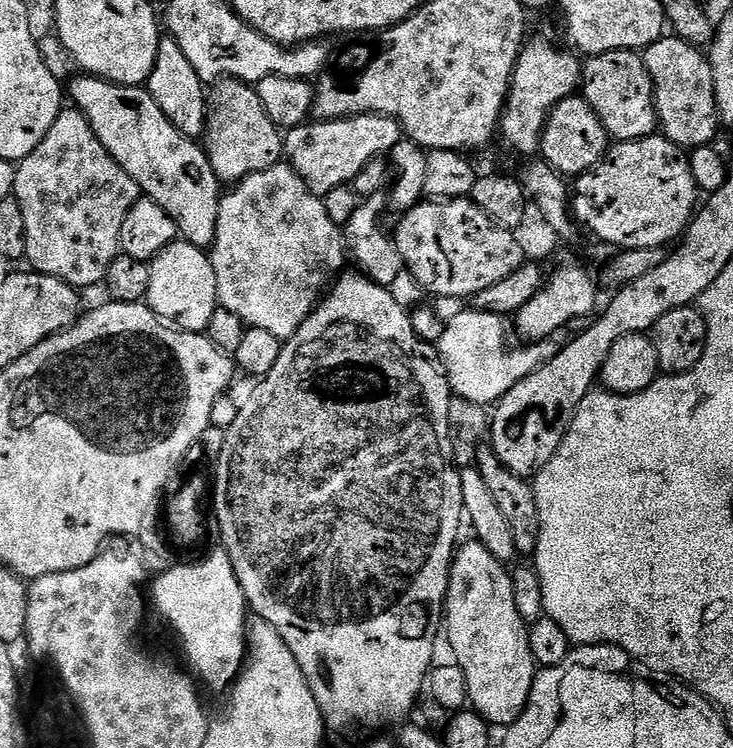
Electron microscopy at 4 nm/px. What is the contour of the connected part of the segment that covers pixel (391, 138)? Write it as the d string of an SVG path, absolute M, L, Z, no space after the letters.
M351 116L345 120L318 120L299 124L296 128L287 129L283 137L284 151L292 168L306 182L306 186L316 196L328 198L335 188L343 184L351 185L356 175L372 159L378 159L391 153L392 148L402 139L402 129L399 121L394 116Z

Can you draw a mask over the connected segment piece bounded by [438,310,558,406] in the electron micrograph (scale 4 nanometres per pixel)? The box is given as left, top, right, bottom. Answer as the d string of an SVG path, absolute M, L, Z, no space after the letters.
M467 310L453 321L445 323L438 351L444 361L444 368L448 371L448 384L453 393L472 403L495 405L515 384L522 382L522 378L554 358L558 350L557 345L552 345L551 339L528 342L520 346L524 348L512 348L511 339L513 340L509 321L498 314Z

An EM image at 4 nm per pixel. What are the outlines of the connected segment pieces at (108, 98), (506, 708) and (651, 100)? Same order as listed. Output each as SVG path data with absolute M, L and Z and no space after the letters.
M80 74L72 84L72 92L70 88L70 100L88 119L94 134L98 134L98 142L106 146L114 162L118 162L118 166L122 166L122 170L126 170L126 174L134 178L141 193L147 199L158 202L158 206L162 206L162 210L166 210L166 214L176 220L177 233L194 246L211 249L218 230L222 183L211 169L205 149L193 137L183 136L168 121L158 102L154 102L154 98L148 93L147 87L131 88L125 84L112 84L109 80L101 80L91 74Z
M475 538L469 540L469 544L461 543L457 547L452 558L452 568L448 571L448 599L444 601L444 620L446 621L446 636L448 632L448 644L452 647L451 659L460 667L462 674L466 678L471 707L480 713L489 725L504 724L503 726L511 726L523 714L524 707L528 704L532 684L536 681L538 665L536 659L530 654L528 625L525 624L524 619L518 614L518 606L514 606L514 586L512 585L512 577L505 561L494 558L494 554L490 554L490 550L486 550L486 546L482 546L479 540Z
M614 50L587 57L582 64L582 95L613 141L641 140L657 135L656 95L639 51Z

